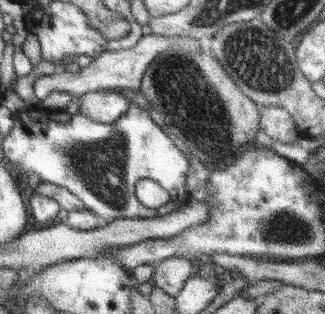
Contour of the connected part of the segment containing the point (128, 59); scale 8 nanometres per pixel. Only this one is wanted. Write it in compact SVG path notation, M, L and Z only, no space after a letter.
M143 35L135 47L131 47L127 51L101 53L91 59L89 67L85 67L77 73L63 71L63 73L37 77L33 81L33 95L37 101L43 103L49 97L53 97L55 93L69 93L71 97L81 97L81 95L95 93L95 91L115 91L115 89L127 89L127 91L137 93L141 87L141 77L147 71L147 67L155 61L155 57L159 57L161 53L165 53L167 49L173 49L173 47L181 47L183 51L201 51L199 39L169 39L169 37L161 37L161 35Z

